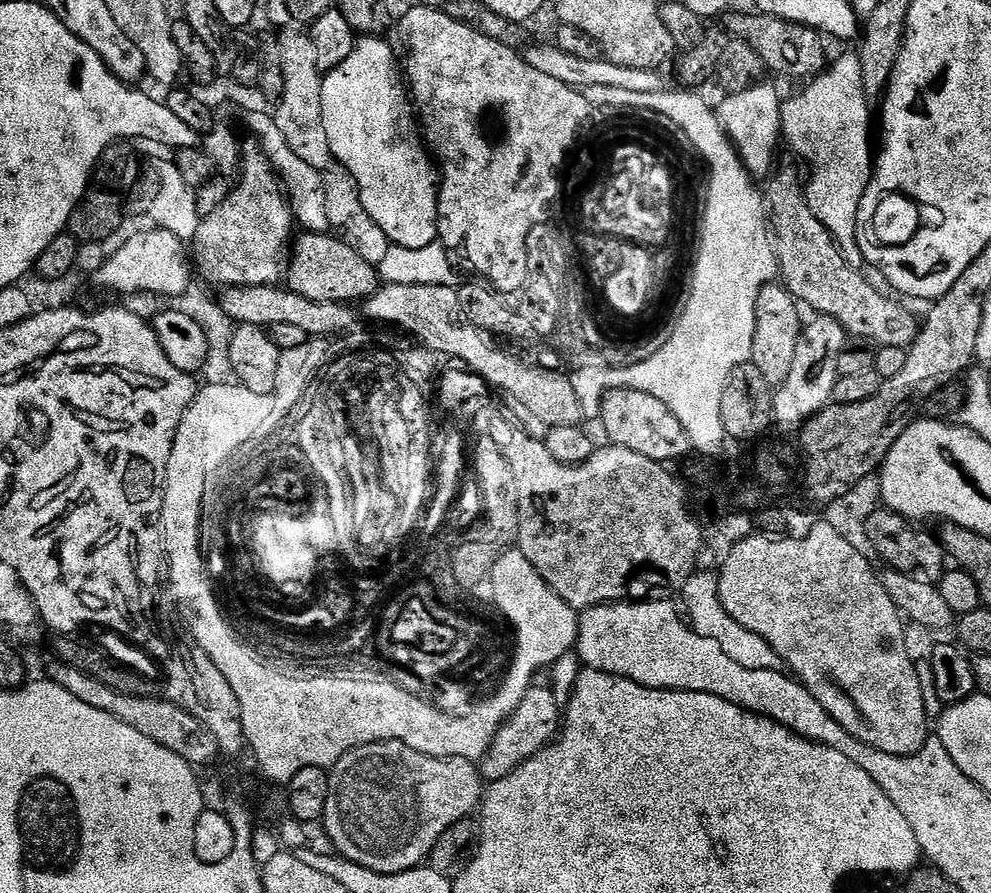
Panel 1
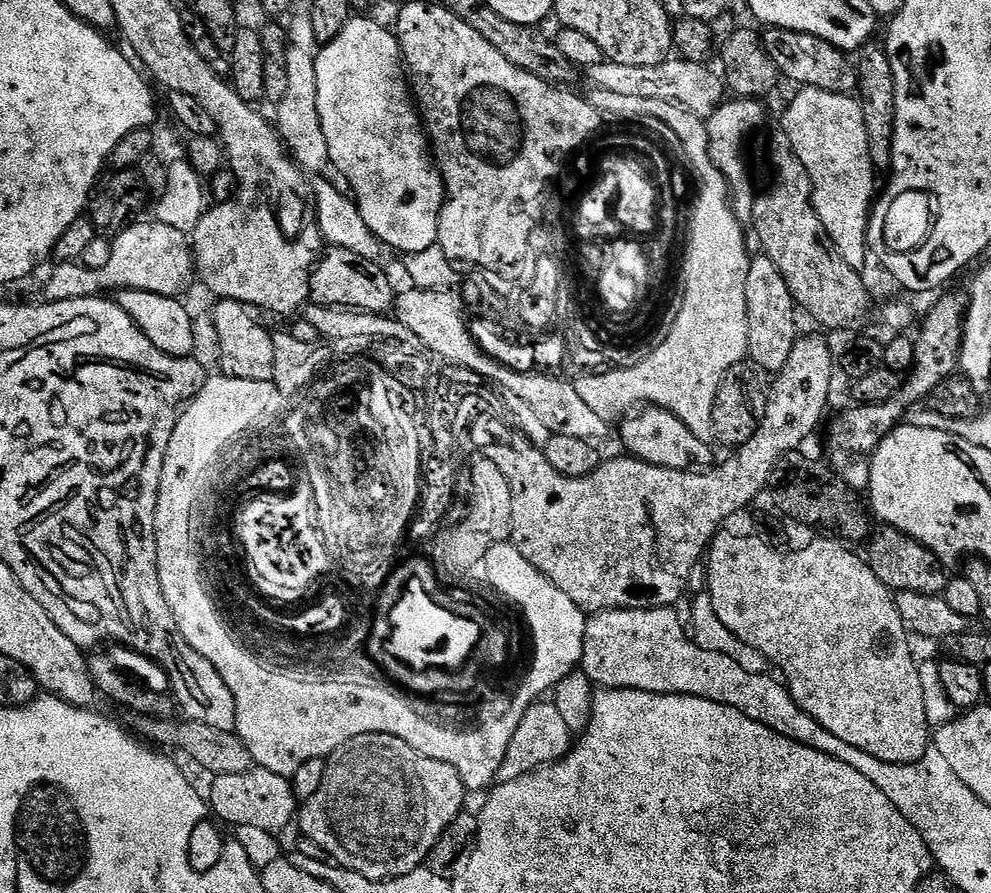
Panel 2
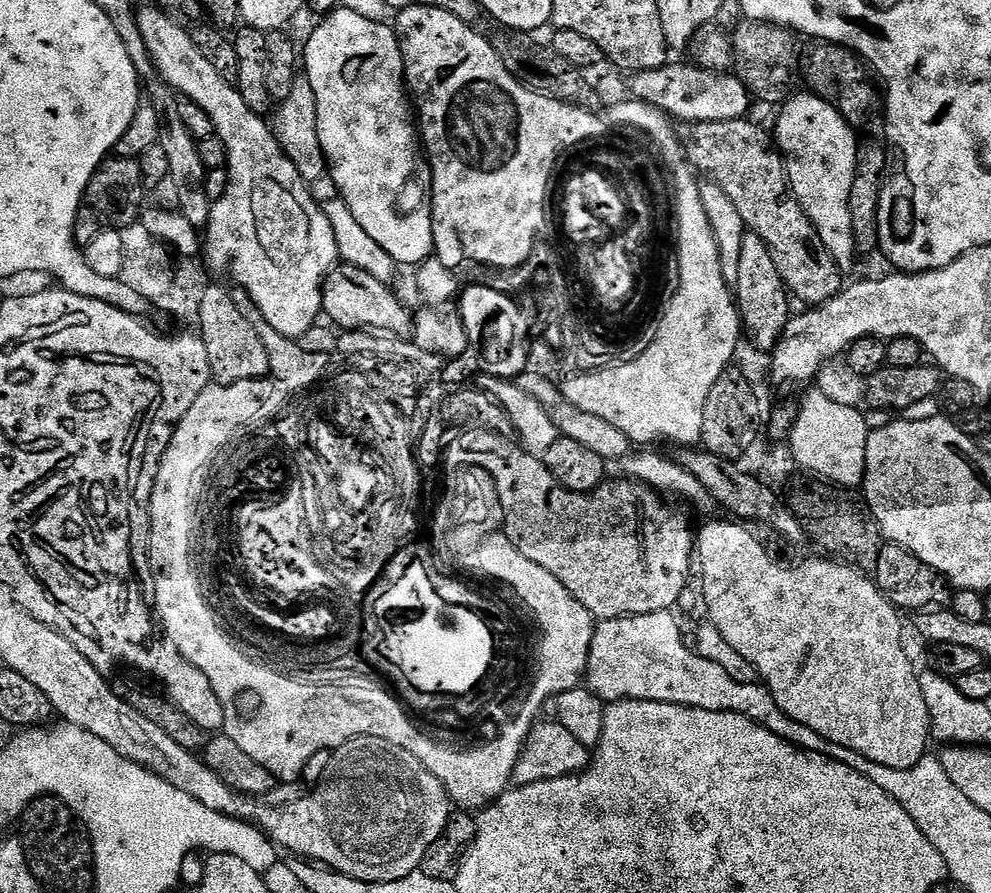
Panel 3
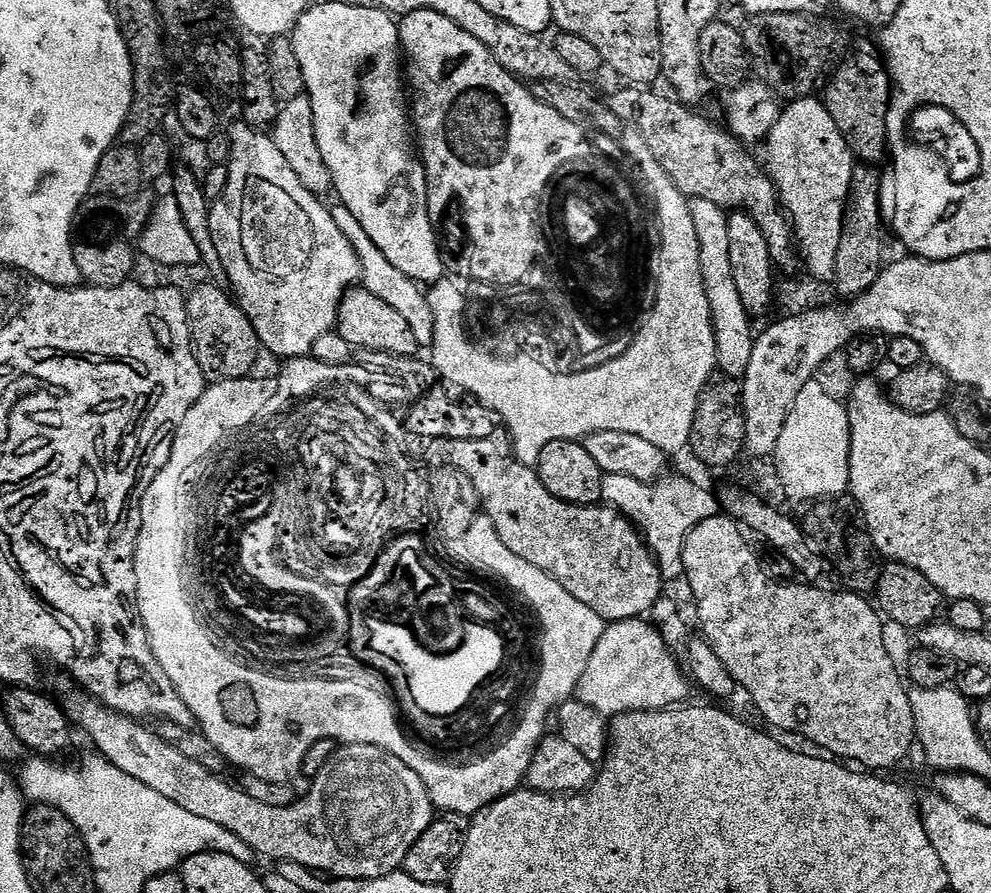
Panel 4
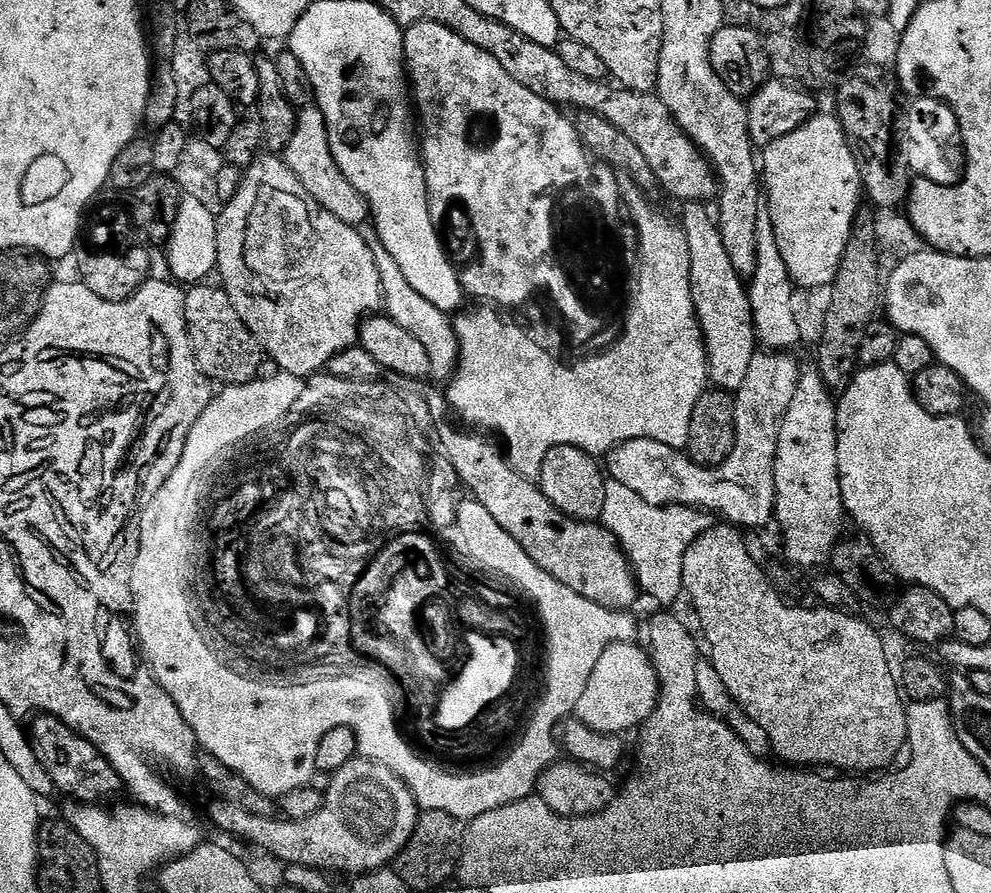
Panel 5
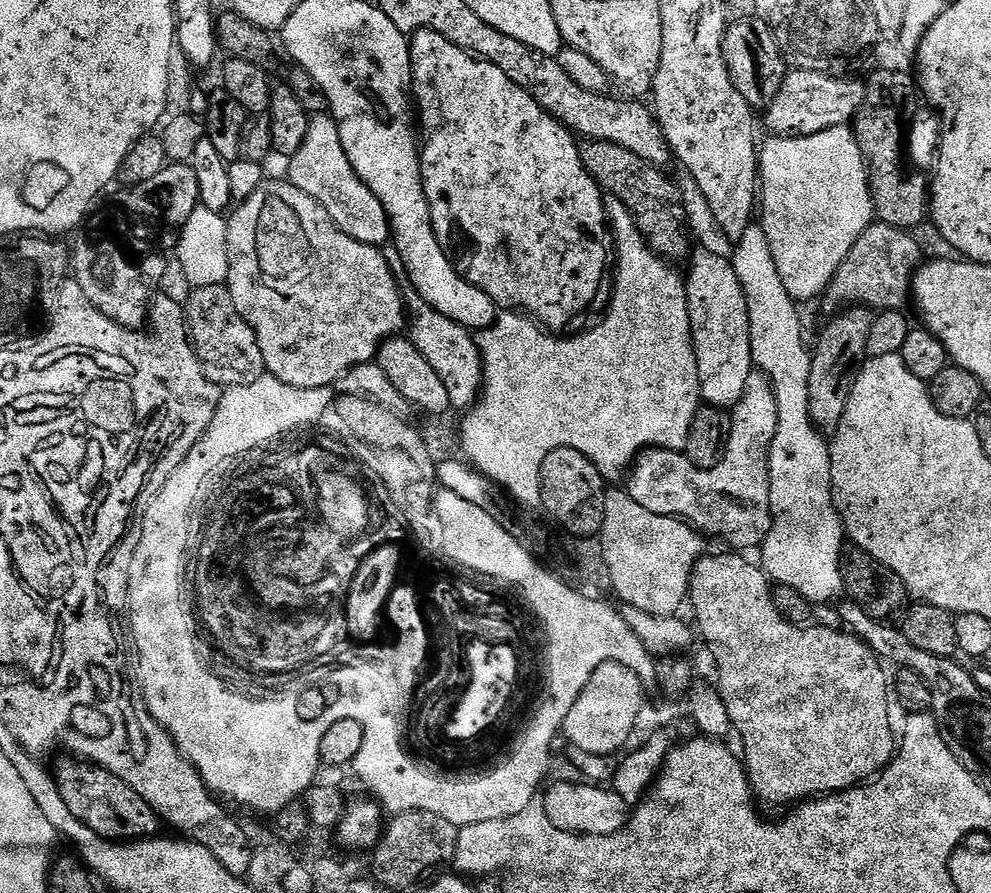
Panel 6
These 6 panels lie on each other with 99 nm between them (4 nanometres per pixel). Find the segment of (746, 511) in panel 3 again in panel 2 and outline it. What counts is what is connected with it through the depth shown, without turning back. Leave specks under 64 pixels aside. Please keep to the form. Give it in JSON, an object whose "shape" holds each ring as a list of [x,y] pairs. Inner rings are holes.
{"shape":[[[655,406],[643,407],[640,411],[625,417],[620,428],[623,448],[636,459],[646,461],[650,465],[662,466],[666,469],[682,469],[684,471],[704,470],[711,467],[716,460],[707,441],[704,441],[673,412]]]}

